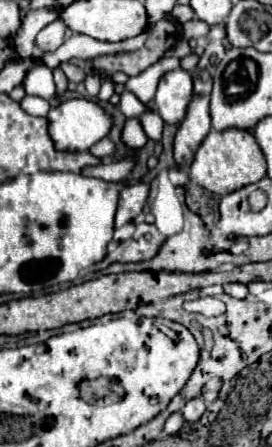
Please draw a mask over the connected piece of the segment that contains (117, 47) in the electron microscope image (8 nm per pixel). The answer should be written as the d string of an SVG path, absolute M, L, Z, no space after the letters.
M144 31L144 33L140 33L140 35L132 37L132 39L120 41L120 43L104 43L104 41L96 41L96 39L88 37L88 35L74 33L56 51L42 53L42 65L50 67L50 69L56 69L56 67L60 67L60 63L70 61L74 57L78 57L78 59L94 59L94 57L108 55L108 53L136 51L146 43L146 39L148 39L148 31Z

